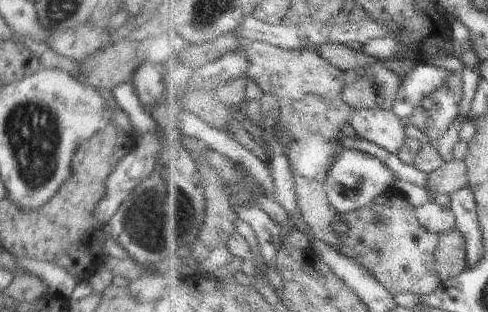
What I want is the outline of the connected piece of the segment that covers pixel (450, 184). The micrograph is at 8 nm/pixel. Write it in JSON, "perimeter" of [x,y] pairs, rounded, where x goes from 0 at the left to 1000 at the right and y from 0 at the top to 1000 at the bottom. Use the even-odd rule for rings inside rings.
{"perimeter":[[[953,513],[914,519],[893,554],[879,561],[877,609],[902,625],[926,625],[961,593],[959,551]]]}

